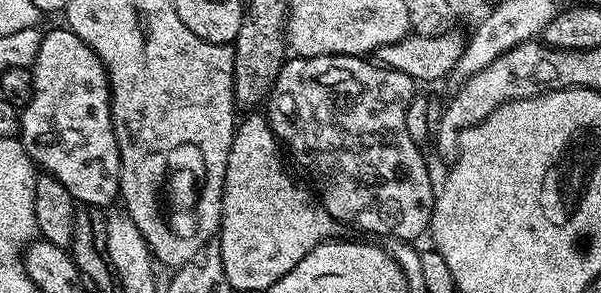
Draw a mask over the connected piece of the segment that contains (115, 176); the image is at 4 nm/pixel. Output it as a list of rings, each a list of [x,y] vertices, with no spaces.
[[[46,30],[42,34],[39,53],[31,68],[33,92],[21,111],[19,142],[34,164],[44,174],[55,176],[78,204],[89,209],[105,209],[112,199],[118,198],[121,189],[121,158],[109,108],[109,74],[101,58],[75,32],[60,30]]]

